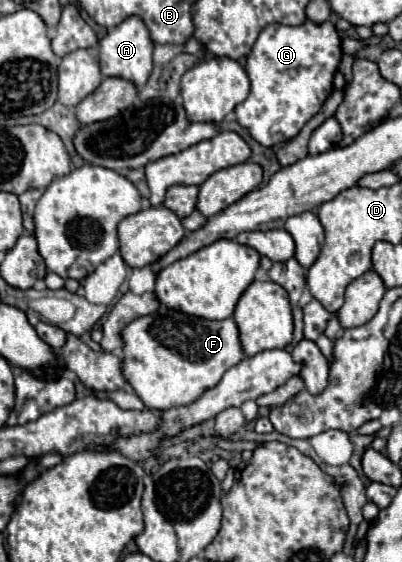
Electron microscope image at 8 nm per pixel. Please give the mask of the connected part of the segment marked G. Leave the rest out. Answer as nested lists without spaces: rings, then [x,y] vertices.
[[[306,20],[300,26],[286,26],[286,24],[276,24],[276,22],[264,26],[246,58],[244,70],[250,78],[250,94],[244,102],[240,102],[234,108],[238,124],[246,128],[250,136],[262,146],[288,142],[302,130],[302,126],[322,108],[324,100],[332,94],[332,80],[338,70],[340,58],[342,58],[340,36],[330,20],[322,24]]]

